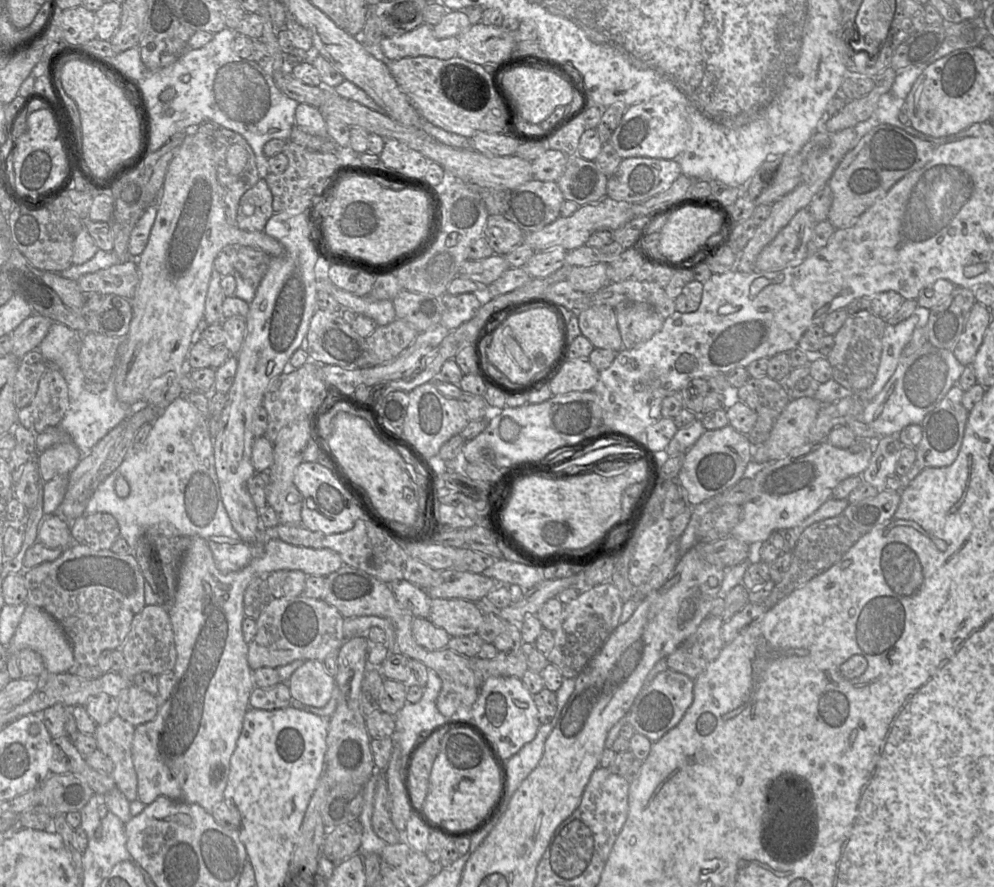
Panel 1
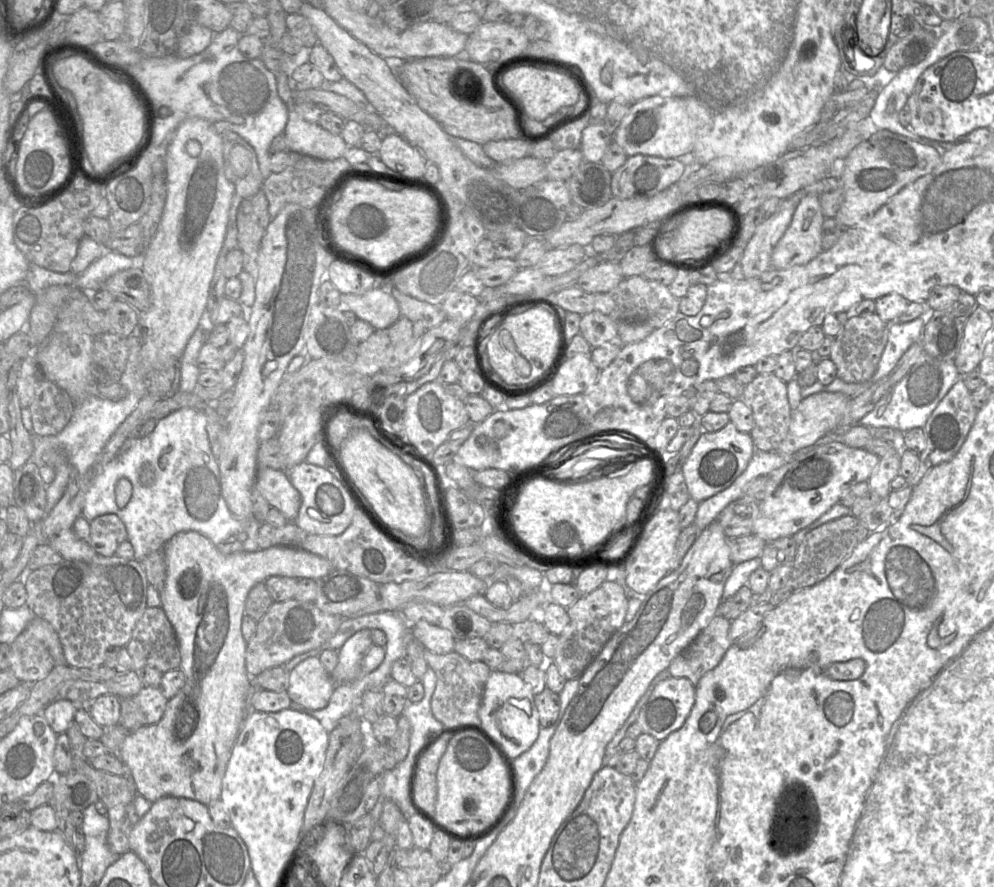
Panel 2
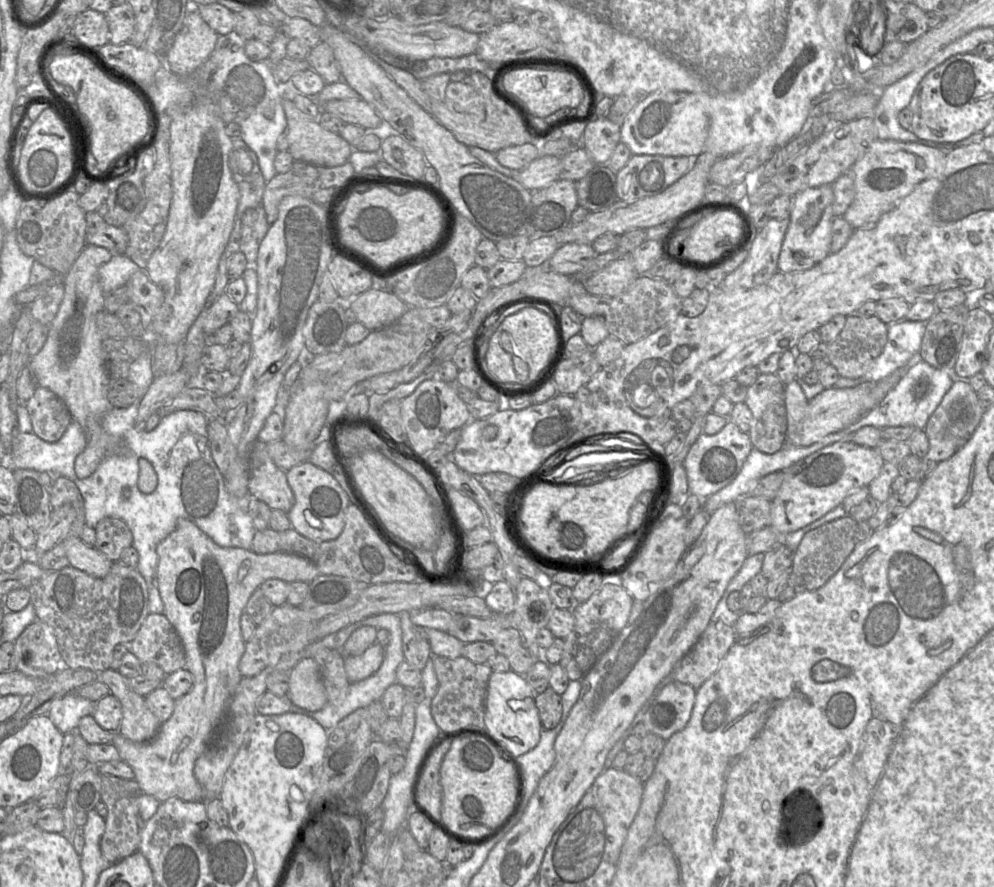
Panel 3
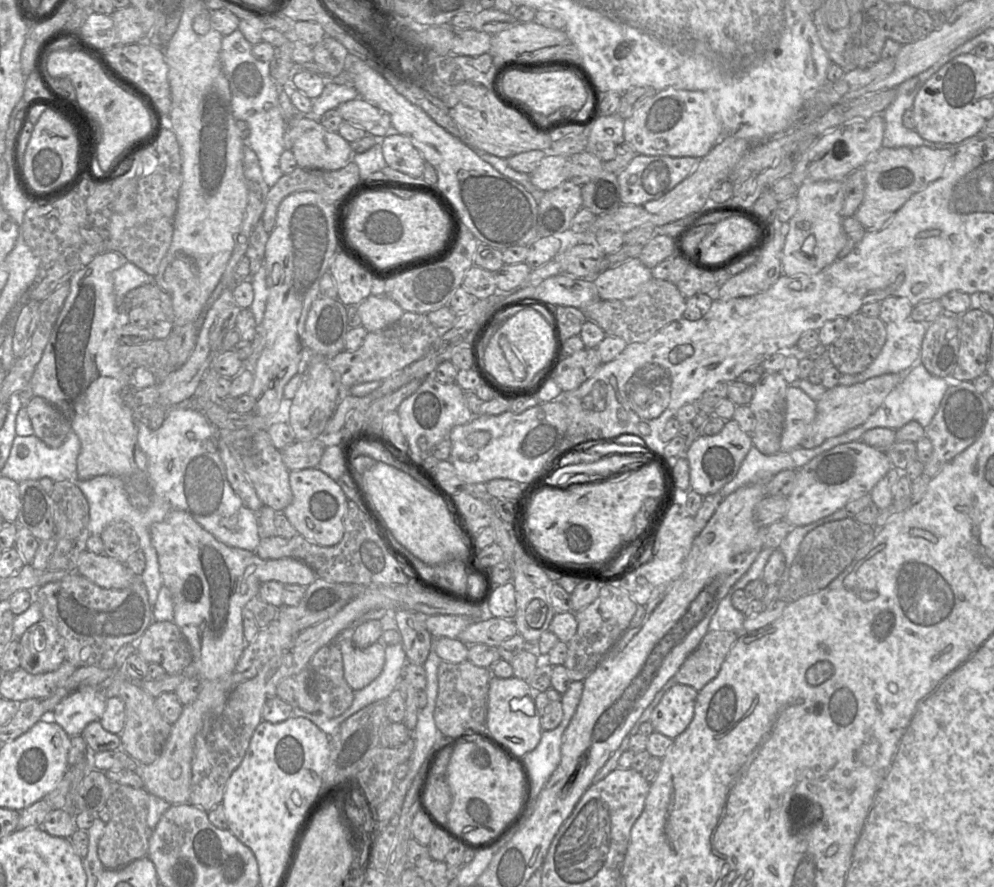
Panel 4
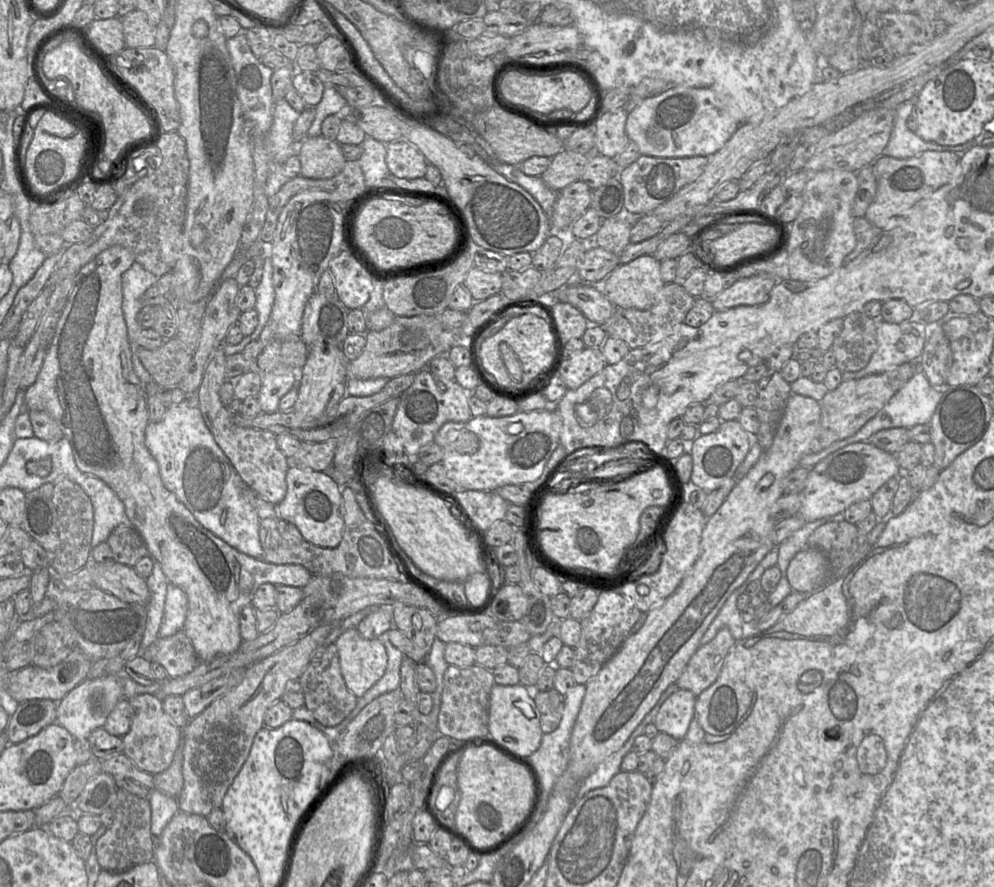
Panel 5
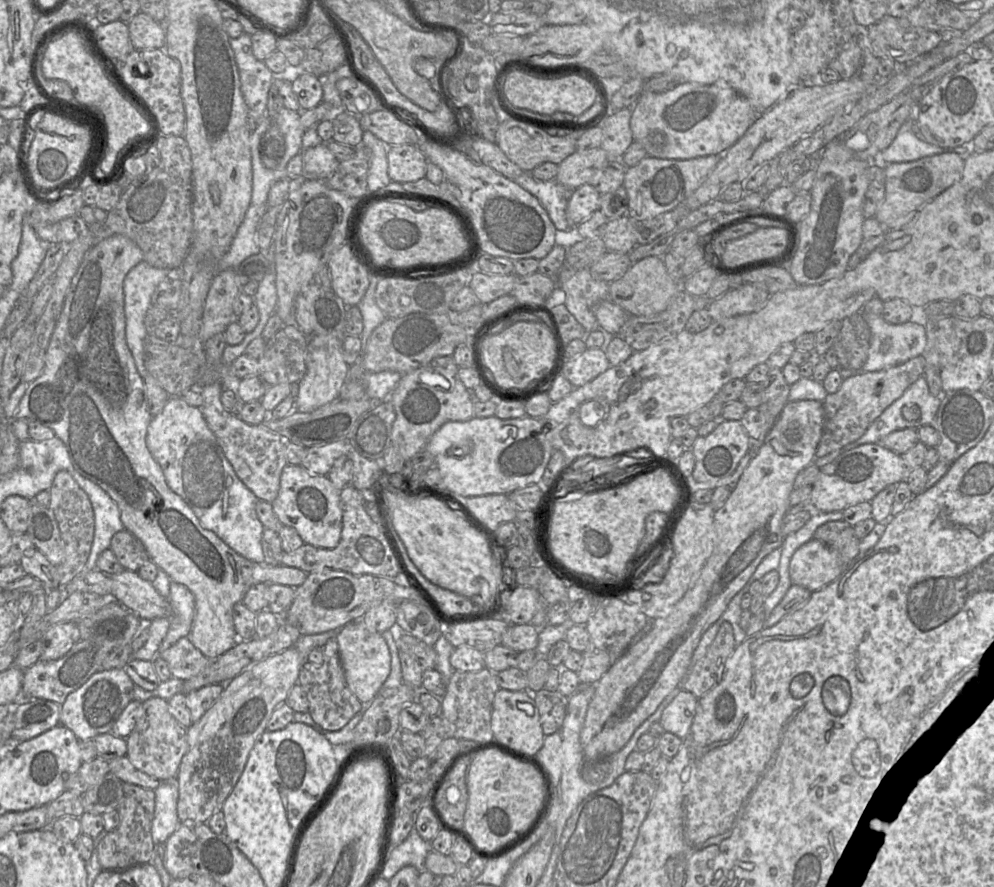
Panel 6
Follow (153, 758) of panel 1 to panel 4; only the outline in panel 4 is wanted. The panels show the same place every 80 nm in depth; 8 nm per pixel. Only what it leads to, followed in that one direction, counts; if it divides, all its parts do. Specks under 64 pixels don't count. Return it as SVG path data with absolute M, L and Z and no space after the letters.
M176 509L171 510L162 521L152 524L150 527L150 536L151 536L151 544L155 548L155 551L157 553L159 569L160 569L163 585L167 587L171 592L173 607L174 607L173 622L179 627L179 629L186 637L190 645L192 657L193 657L192 668L194 668L196 676L198 677L201 683L201 686L197 698L192 703L185 705L183 707L180 717L174 724L172 724L170 735L158 758L154 762L148 765L138 764L137 769L134 772L136 772L138 776L142 779L144 783L144 789L149 794L155 795L165 800L170 805L184 804L184 803L189 803L190 794L191 794L191 778L192 778L191 764L193 759L193 750L194 750L196 735L203 727L205 720L207 719L207 716L219 710L227 701L228 695L232 690L231 674L234 671L235 666L238 660L240 659L243 650L247 644L243 636L242 610L244 609L244 607L248 605L248 603L253 597L258 595L260 586L267 581L277 581L280 582L281 584L298 584L304 587L308 587L311 583L315 581L317 576L314 570L310 566L308 566L306 563L298 559L287 557L280 559L265 560L257 556L255 552L227 546L222 542L218 541L212 534L210 534L208 531L202 528L188 513L181 510L176 510Z

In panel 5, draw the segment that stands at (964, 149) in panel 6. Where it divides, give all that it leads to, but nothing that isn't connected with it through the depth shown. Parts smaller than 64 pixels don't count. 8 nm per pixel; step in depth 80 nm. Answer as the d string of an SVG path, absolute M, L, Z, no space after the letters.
M909 99L897 106L890 139L882 155L897 159L916 157L925 151L950 151L962 155L974 146L973 140L953 146L924 141L907 127L907 118L913 111L915 112L915 99Z

